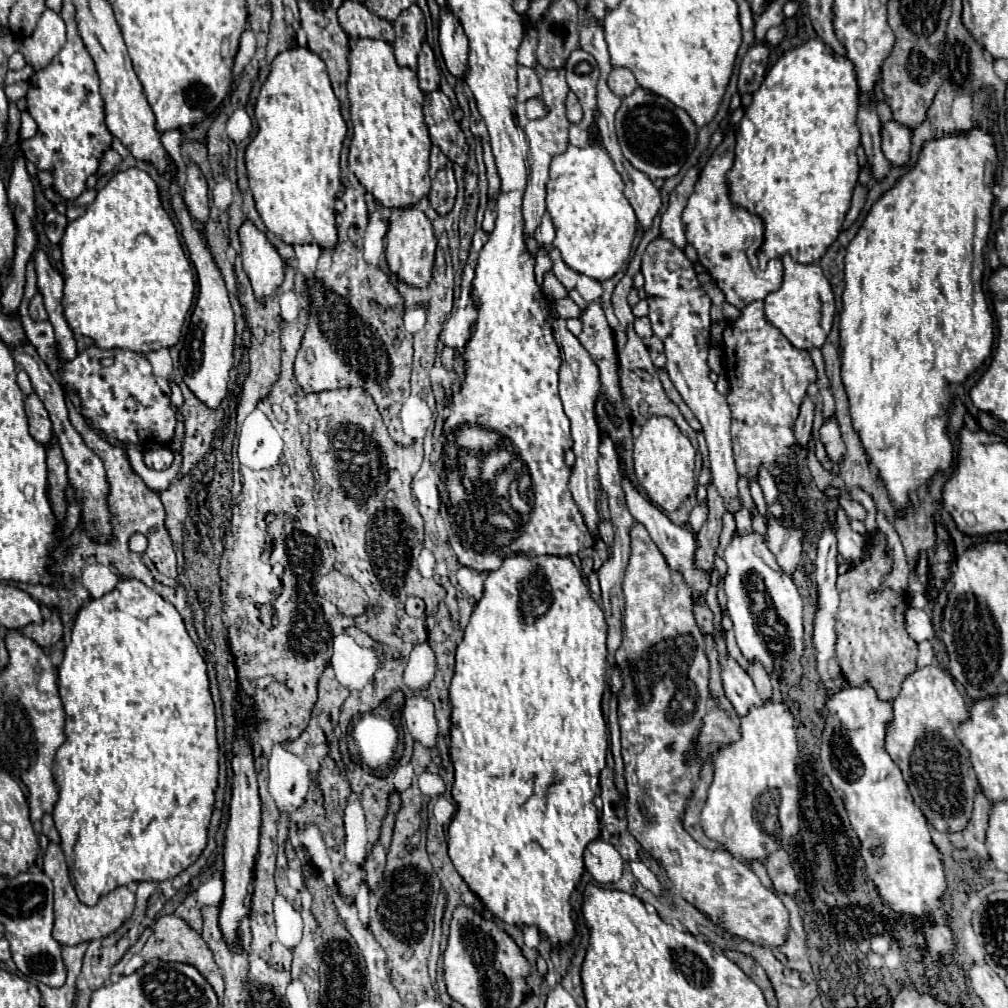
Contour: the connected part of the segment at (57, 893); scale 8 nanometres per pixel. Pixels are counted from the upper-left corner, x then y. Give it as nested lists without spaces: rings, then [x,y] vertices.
[[[50,844],[44,854],[44,874],[54,882],[54,930],[52,936],[60,946],[76,946],[82,942],[92,942],[96,938],[106,938],[116,932],[134,912],[134,894],[122,886],[108,896],[102,896],[96,906],[86,906],[78,900],[74,886],[70,882],[68,866],[58,844]]]

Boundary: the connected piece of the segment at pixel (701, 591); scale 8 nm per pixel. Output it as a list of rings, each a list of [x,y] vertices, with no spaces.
[[[626,478],[622,480],[622,488],[624,488],[624,494],[626,494],[626,504],[628,504],[630,514],[634,516],[634,520],[636,520],[638,524],[642,524],[642,526],[648,530],[648,534],[650,534],[650,538],[652,538],[652,542],[654,542],[656,546],[658,546],[658,542],[660,542],[658,550],[664,554],[670,570],[682,574],[686,586],[692,588],[692,592],[694,592],[696,598],[698,598],[698,596],[704,598],[706,592],[708,592],[708,588],[710,588],[710,574],[696,564],[696,558],[694,558],[694,556],[696,556],[698,544],[696,544],[694,532],[690,532],[688,528],[680,528],[680,526],[672,524],[672,522],[664,516],[664,512],[658,510],[652,502],[648,502],[642,494],[638,494],[638,492],[634,490],[634,486],[632,486]]]

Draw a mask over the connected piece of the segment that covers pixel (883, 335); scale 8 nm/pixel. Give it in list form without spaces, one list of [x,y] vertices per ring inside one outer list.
[[[974,126],[968,132],[958,134],[944,134],[940,138],[928,140],[920,154],[916,164],[898,178],[898,182],[884,192],[874,206],[870,208],[868,216],[864,218],[858,234],[850,242],[846,250],[846,288],[842,294],[844,306],[840,314],[840,358],[842,358],[842,382],[846,388],[846,394],[850,398],[850,414],[854,428],[860,434],[860,440],[866,448],[866,454],[870,462],[878,468],[878,476],[882,478],[892,502],[896,508],[904,508],[910,500],[910,490],[916,490],[920,484],[930,482],[932,474],[940,468],[948,468],[952,462],[952,444],[946,436],[946,410],[950,396],[954,394],[956,386],[966,380],[990,354],[994,342],[994,319],[985,293],[982,287],[982,276],[984,272],[984,248],[990,232],[992,222],[992,206],[994,206],[994,176],[998,166],[998,154],[994,146],[994,136],[988,130],[982,130],[980,126]]]

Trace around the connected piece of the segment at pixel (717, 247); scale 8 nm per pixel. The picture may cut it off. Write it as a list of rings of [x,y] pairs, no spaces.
[[[738,126],[726,130],[722,144],[712,152],[710,160],[706,162],[704,170],[700,172],[696,190],[688,198],[688,204],[684,208],[682,222],[684,222],[688,242],[696,248],[698,260],[710,272],[716,286],[724,292],[726,302],[742,310],[750,302],[764,300],[770,292],[778,290],[778,286],[782,284],[784,268],[782,268],[780,260],[770,260],[764,270],[752,266],[752,262],[750,262],[750,256],[754,258],[754,252],[762,244],[764,226],[758,216],[754,216],[742,208],[736,208],[728,198],[726,172],[732,168],[732,162],[734,162],[736,130],[738,130]]]

